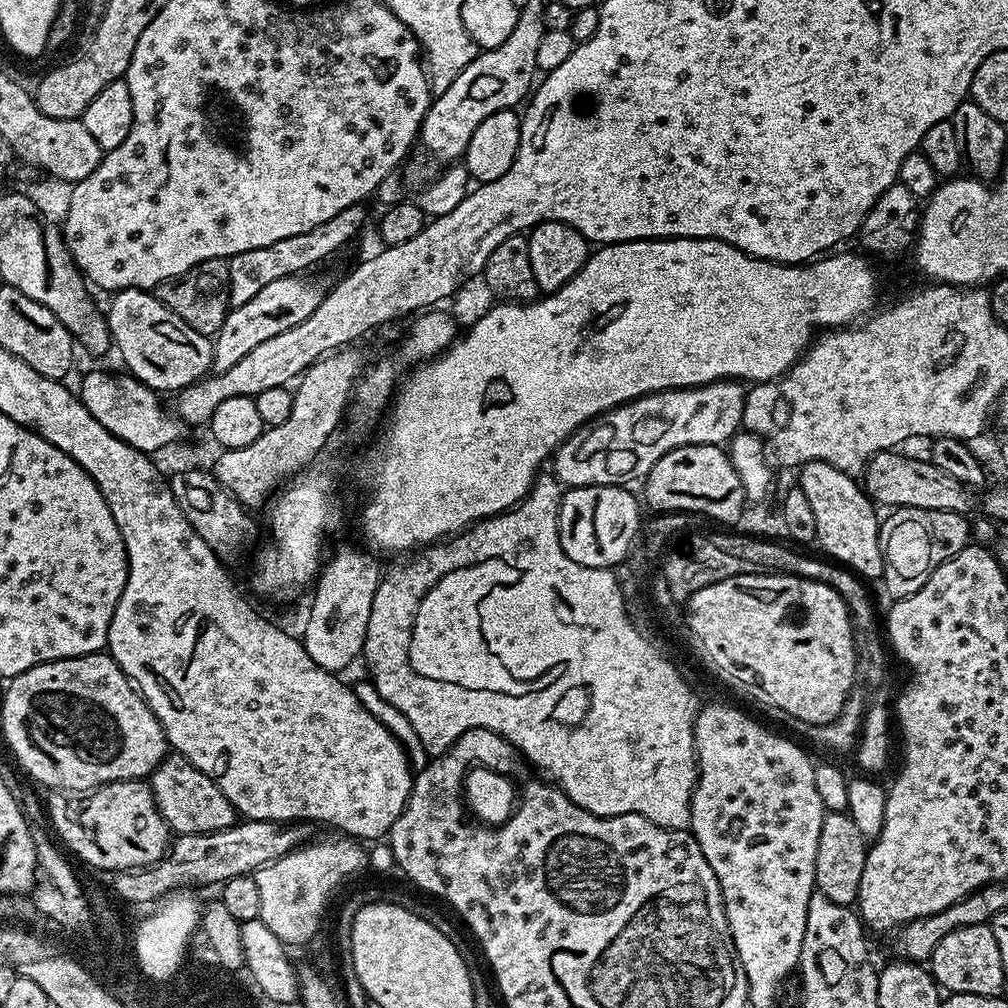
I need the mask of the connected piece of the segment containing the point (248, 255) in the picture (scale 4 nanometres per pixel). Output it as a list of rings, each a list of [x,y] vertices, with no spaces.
[[[363,203],[342,210],[342,214],[334,214],[330,222],[322,222],[322,226],[314,226],[314,230],[306,230],[306,234],[294,234],[291,238],[282,238],[271,246],[258,246],[258,250],[242,250],[242,254],[234,254],[228,260],[230,270],[230,302],[229,309],[237,308],[250,302],[258,290],[263,290],[269,282],[277,278],[298,276],[307,273],[307,268],[328,260],[343,244],[348,243],[364,224]]]

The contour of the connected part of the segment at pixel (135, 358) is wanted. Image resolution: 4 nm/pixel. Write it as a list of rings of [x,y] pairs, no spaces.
[[[124,288],[109,300],[112,301],[109,302],[108,308],[106,307],[106,319],[115,351],[120,351],[125,364],[123,367],[147,388],[157,394],[176,394],[180,389],[195,384],[211,369],[213,341],[198,334],[198,330],[190,330],[190,326],[186,326],[186,322],[182,322],[182,318],[171,312],[151,291],[143,288]]]

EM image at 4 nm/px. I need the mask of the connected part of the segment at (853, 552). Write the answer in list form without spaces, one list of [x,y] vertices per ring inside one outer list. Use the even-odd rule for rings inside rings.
[[[821,460],[801,464],[798,475],[798,487],[802,494],[806,494],[818,521],[816,538],[819,547],[824,547],[833,561],[847,566],[865,581],[879,581],[884,575],[884,555],[880,549],[881,521],[878,516],[876,520],[877,509],[868,493],[853,477]]]

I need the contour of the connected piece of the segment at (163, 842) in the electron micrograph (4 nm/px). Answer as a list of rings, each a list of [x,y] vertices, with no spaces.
[[[115,780],[102,784],[87,797],[89,800],[80,816],[72,813],[67,795],[49,796],[52,797],[48,800],[48,812],[57,834],[68,843],[67,851],[77,852],[92,868],[105,868],[108,874],[125,872],[127,868],[147,868],[164,857],[168,850],[170,829],[158,810],[151,783]]]

